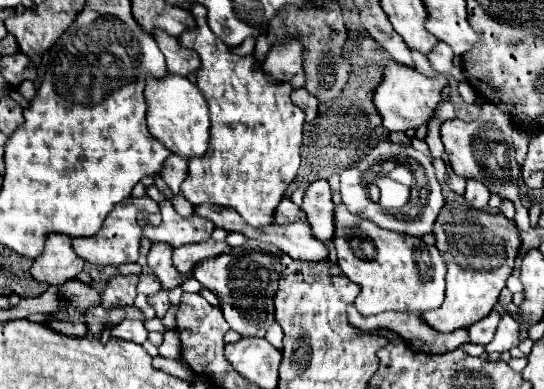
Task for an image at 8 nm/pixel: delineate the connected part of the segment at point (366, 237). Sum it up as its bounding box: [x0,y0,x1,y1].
[335,204,447,316]

